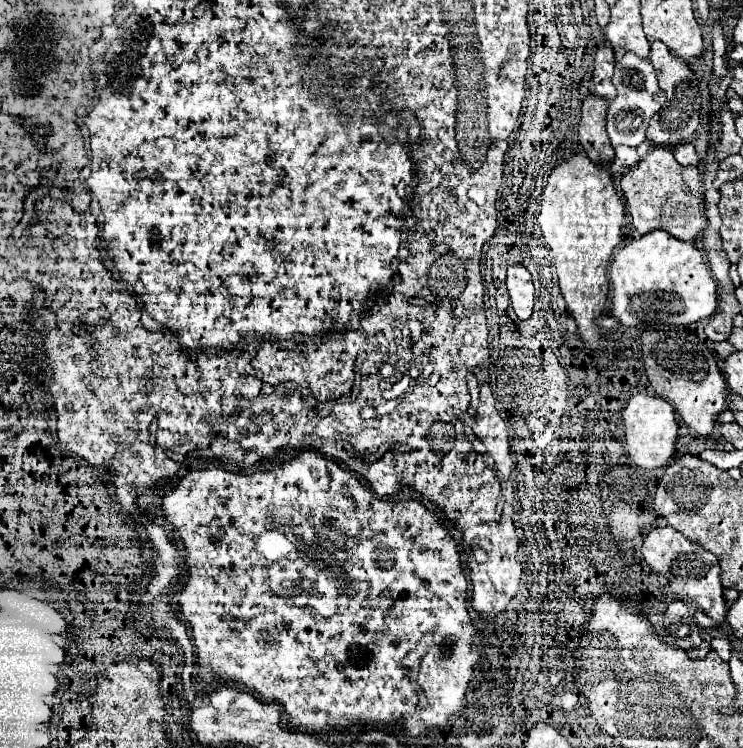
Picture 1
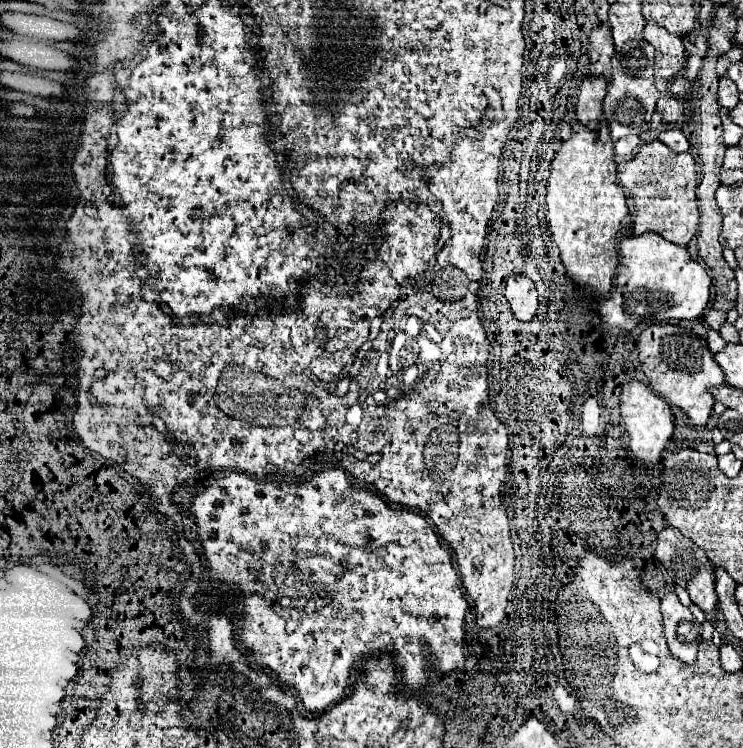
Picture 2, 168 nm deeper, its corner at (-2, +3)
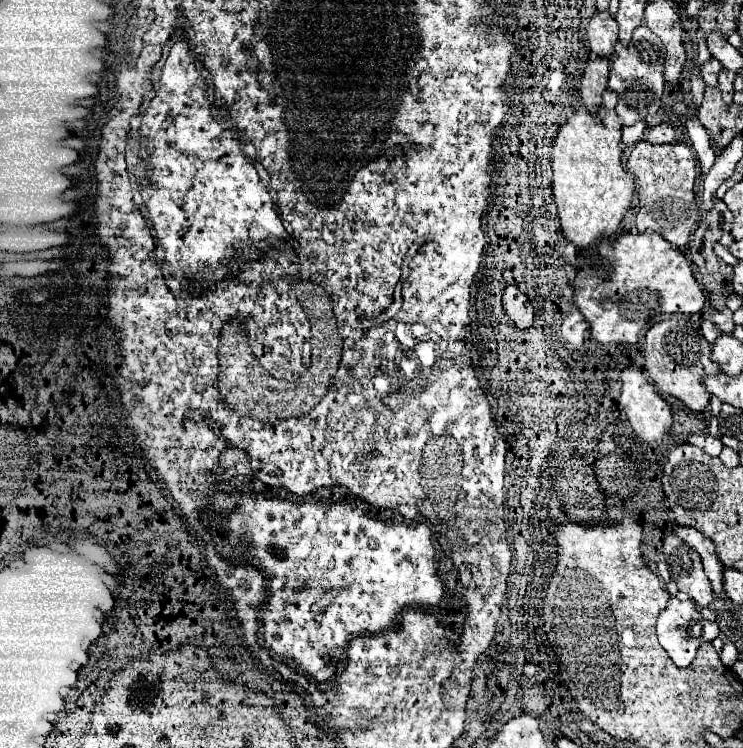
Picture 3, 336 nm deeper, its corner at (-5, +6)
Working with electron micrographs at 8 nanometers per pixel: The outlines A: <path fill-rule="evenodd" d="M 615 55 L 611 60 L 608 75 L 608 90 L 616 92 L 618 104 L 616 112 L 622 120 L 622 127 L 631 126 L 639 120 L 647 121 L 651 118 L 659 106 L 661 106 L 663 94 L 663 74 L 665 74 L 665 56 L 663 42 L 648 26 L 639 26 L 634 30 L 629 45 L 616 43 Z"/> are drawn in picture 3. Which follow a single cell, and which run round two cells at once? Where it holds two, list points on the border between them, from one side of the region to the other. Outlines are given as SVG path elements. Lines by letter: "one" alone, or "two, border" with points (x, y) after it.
A: one

